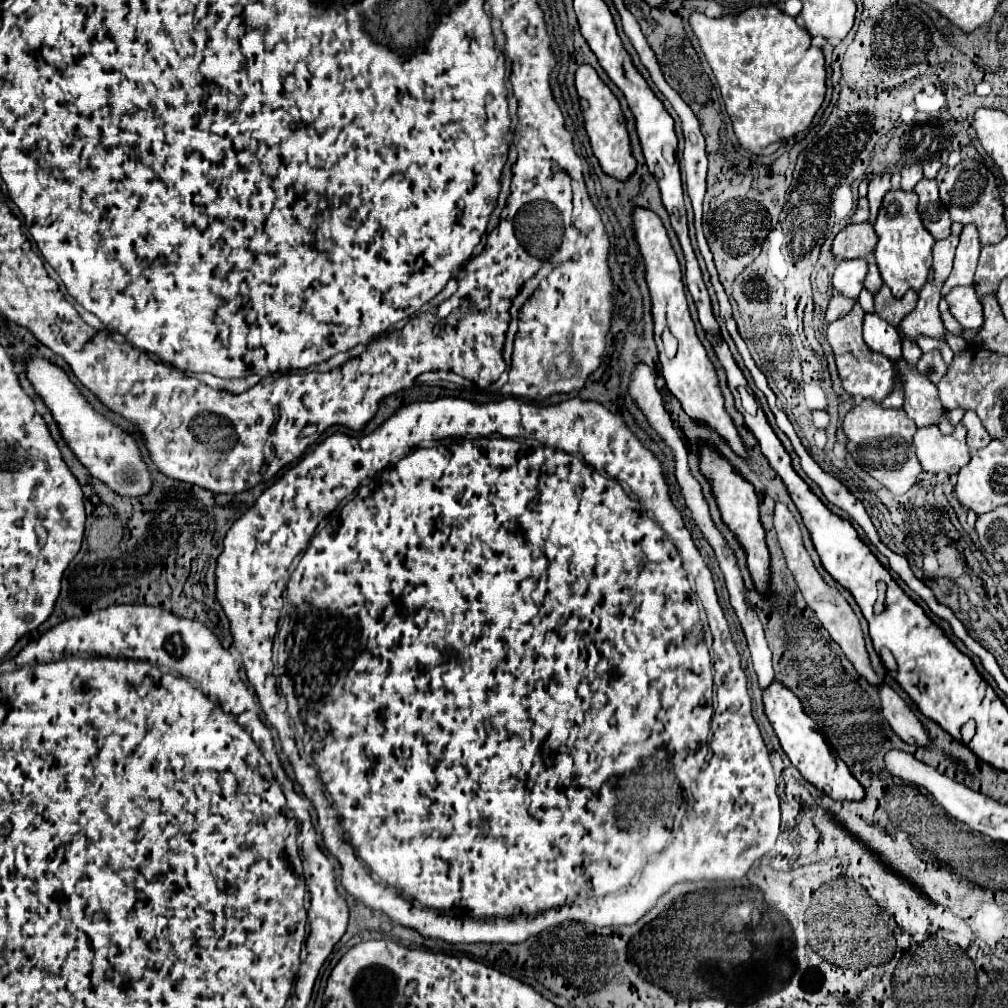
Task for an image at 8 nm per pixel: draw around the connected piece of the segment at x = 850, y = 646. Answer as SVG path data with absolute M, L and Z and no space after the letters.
M776 503L776 511L774 511L774 527L776 527L776 533L778 533L778 541L780 541L780 547L784 551L784 557L786 557L786 563L788 563L788 569L794 573L794 579L808 603L808 607L812 607L816 611L816 617L820 619L820 623L824 625L824 629L832 635L832 639L842 647L844 655L848 657L848 661L854 665L854 669L872 685L872 687L880 687L882 677L876 675L876 671L872 669L870 665L870 659L868 659L868 651L866 651L866 643L864 643L864 633L862 633L862 627L860 627L860 621L858 617L854 615L852 607L848 605L848 601L834 589L830 587L822 575L816 571L804 543L802 543L802 533L800 533L800 527L794 519L794 515L790 513L790 509L784 505L784 503Z

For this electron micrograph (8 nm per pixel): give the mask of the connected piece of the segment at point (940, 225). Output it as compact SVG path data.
M920 179L916 183L916 187L914 187L914 193L920 197L918 211L920 211L924 227L932 233L932 237L934 239L950 237L952 219L950 219L950 213L948 213L946 205L938 197L938 185L936 185L936 181Z

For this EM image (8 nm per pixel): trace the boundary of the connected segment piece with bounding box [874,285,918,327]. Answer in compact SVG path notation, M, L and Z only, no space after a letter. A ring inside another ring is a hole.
M882 285L882 289L878 291L878 295L874 297L876 299L876 313L888 321L892 327L898 327L900 321L910 313L914 311L916 307L916 301L918 301L918 295L914 291L908 291L900 301L892 295L890 288L887 285Z

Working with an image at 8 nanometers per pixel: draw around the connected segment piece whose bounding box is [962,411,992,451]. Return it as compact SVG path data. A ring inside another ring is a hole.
M966 411L962 423L968 427L968 447L972 451L982 449L982 447L986 447L992 441L992 437L988 435L988 431L984 429L982 421L978 419L978 415L974 411Z

